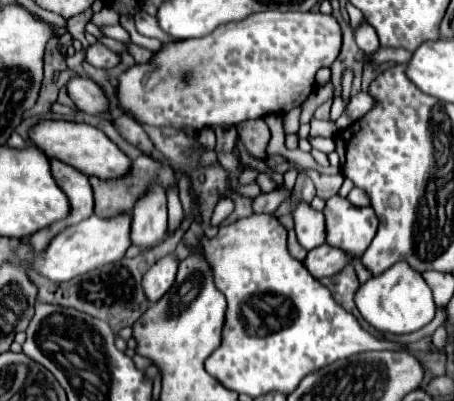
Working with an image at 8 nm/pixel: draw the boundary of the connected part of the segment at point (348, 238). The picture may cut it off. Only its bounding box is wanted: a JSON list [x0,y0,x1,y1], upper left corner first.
[323,194,379,260]

